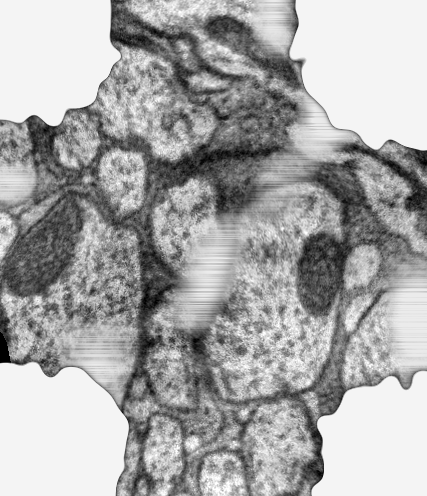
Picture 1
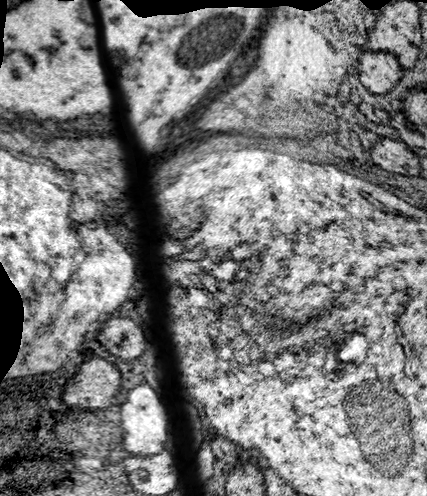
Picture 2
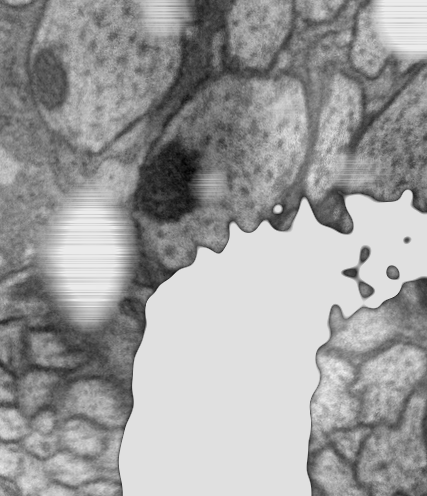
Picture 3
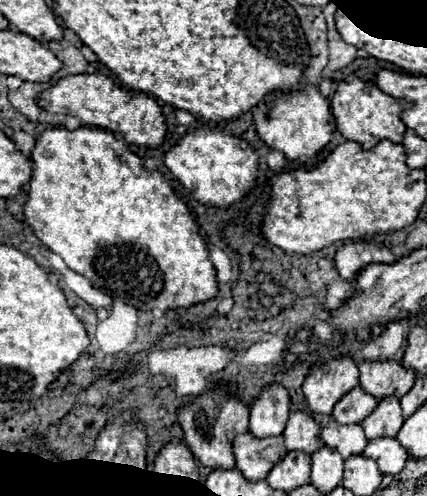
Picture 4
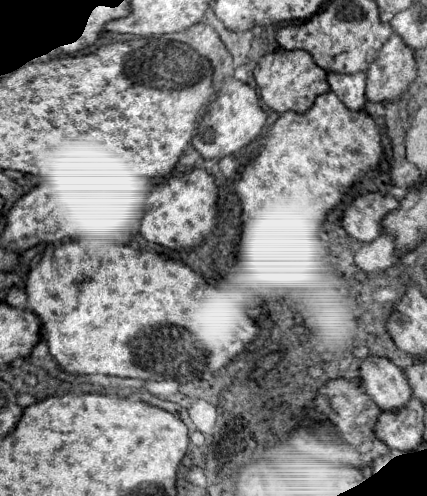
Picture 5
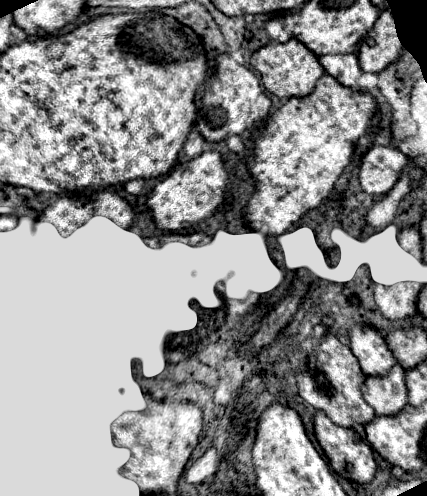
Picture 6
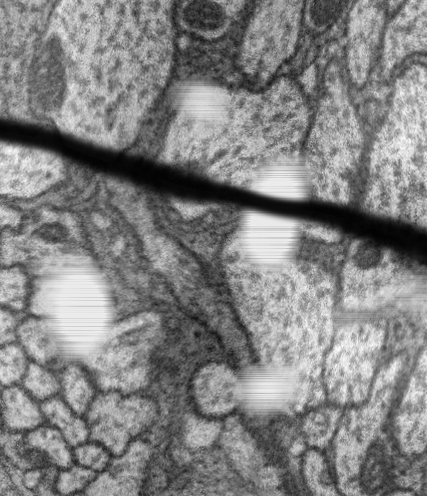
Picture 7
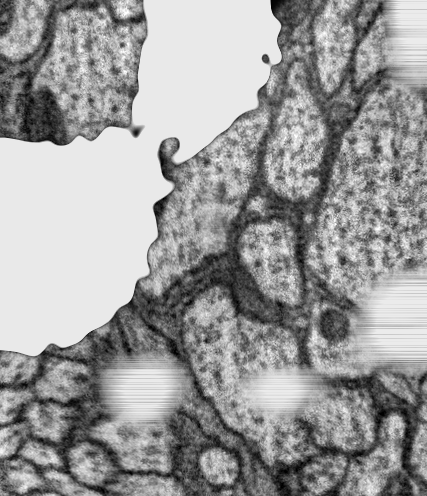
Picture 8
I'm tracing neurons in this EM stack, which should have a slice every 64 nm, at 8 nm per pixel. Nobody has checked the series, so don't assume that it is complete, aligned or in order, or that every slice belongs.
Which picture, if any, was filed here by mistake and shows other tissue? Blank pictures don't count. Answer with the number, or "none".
2

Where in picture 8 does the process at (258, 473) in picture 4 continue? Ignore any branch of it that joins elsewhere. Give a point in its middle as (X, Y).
(17, 365)

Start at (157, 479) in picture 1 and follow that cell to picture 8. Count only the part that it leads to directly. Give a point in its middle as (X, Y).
(335, 35)

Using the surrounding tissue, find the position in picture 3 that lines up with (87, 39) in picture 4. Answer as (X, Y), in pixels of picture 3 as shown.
(400, 95)

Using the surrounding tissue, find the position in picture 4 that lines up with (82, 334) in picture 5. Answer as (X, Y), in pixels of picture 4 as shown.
(60, 207)

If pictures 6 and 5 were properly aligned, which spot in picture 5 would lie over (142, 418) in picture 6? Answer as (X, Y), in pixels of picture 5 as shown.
(133, 417)

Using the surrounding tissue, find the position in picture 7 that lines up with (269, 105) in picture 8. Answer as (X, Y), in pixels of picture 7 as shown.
(311, 102)

